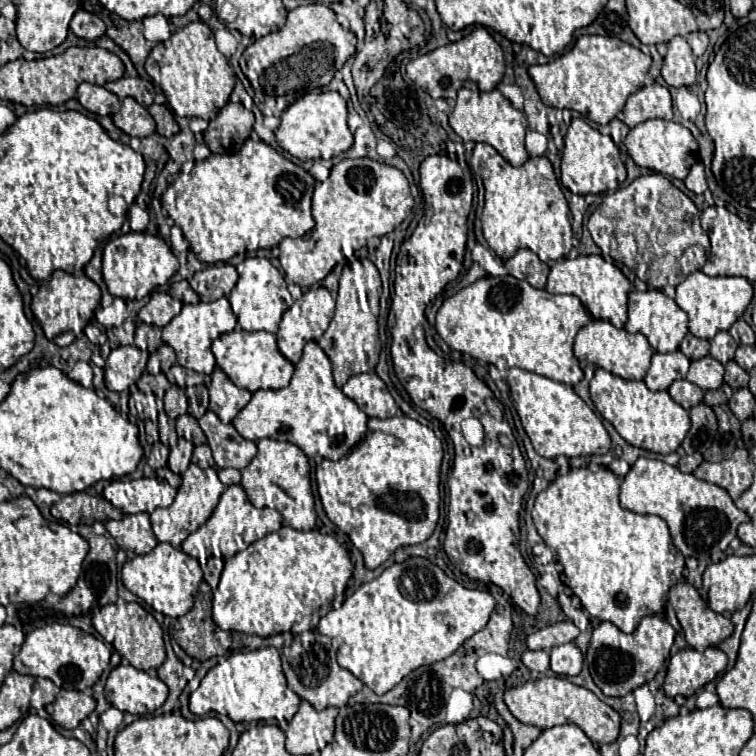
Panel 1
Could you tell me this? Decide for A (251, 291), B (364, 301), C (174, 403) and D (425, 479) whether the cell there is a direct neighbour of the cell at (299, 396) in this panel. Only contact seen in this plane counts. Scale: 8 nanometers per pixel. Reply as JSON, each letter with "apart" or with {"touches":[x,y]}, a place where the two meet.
{"A":"apart","B":{"touches":[330,363]},"C":"apart","D":{"touches":[351,449]}}

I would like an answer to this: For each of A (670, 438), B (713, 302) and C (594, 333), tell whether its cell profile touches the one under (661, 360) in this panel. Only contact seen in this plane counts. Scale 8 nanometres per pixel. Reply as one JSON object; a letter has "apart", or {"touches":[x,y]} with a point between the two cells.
{"A":{"touches":[653,389]},"B":"apart","C":{"touches":[649,366]}}

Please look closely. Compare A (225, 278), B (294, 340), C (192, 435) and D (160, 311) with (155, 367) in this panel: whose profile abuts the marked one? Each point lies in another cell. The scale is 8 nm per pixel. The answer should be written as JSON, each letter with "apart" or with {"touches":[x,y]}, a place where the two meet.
{"A":"apart","B":"apart","C":"apart","D":"apart"}

